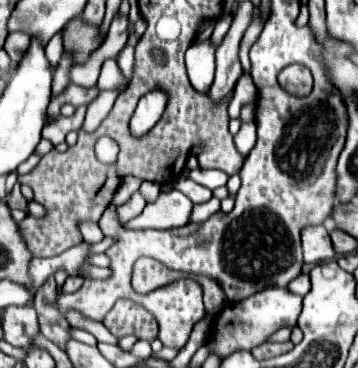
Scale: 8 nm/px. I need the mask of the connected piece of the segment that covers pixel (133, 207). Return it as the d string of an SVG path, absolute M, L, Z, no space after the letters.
M138 190L138 192L132 194L132 198L130 198L126 204L122 204L122 206L118 208L118 214L120 214L120 218L122 218L124 222L128 222L130 218L138 216L138 214L144 210L144 206L146 206L146 200L144 200L142 192Z

